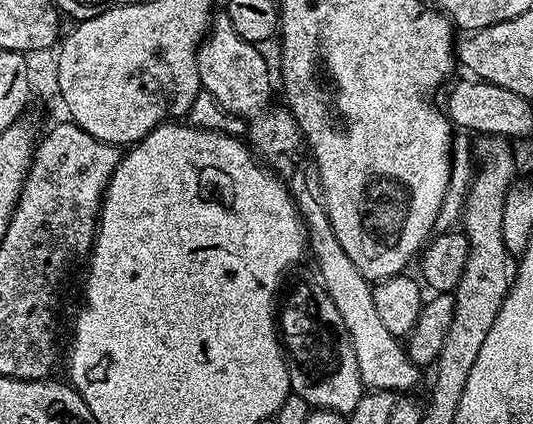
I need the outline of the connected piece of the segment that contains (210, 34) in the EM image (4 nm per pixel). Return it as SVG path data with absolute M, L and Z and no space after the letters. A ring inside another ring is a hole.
M216 16L195 53L202 92L213 95L213 99L217 99L225 111L245 123L246 140L262 164L274 170L280 178L288 179L292 176L289 188L295 207L299 210L299 218L307 230L309 257L315 260L319 268L317 277L323 290L331 296L337 311L341 311L353 355L357 355L357 371L361 371L363 386L368 390L411 391L419 381L420 366L411 362L400 338L394 337L382 325L377 309L373 307L372 282L363 277L357 267L353 267L353 259L349 259L349 255L345 255L345 247L337 243L337 235L329 223L329 215L312 178L310 181L305 174L295 173L299 148L304 148L305 142L291 112L285 107L274 109L271 106L271 69L263 58L263 51L260 46L241 39L227 16Z

